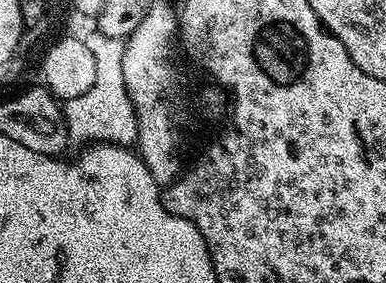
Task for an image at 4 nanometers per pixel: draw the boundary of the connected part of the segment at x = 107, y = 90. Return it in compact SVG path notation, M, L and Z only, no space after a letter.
M98 31L82 34L93 64L97 67L93 87L85 95L77 95L62 104L63 120L66 122L68 138L74 143L102 143L105 145L134 146L137 142L137 115L135 105L129 99L123 74L124 42L117 38L107 38Z

